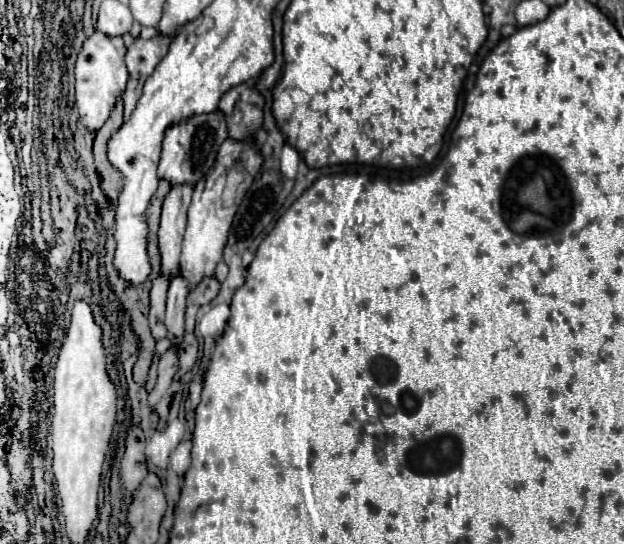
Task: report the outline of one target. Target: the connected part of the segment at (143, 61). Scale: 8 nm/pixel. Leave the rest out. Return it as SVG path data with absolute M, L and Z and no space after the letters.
M156 35L148 41L144 39L134 39L134 43L128 47L124 63L128 67L128 85L124 91L124 119L130 117L130 113L136 107L138 97L142 95L142 85L148 79L148 75L152 75L152 71L156 69L156 65L160 63L160 59L168 53L168 45L170 45L170 37L162 37Z

